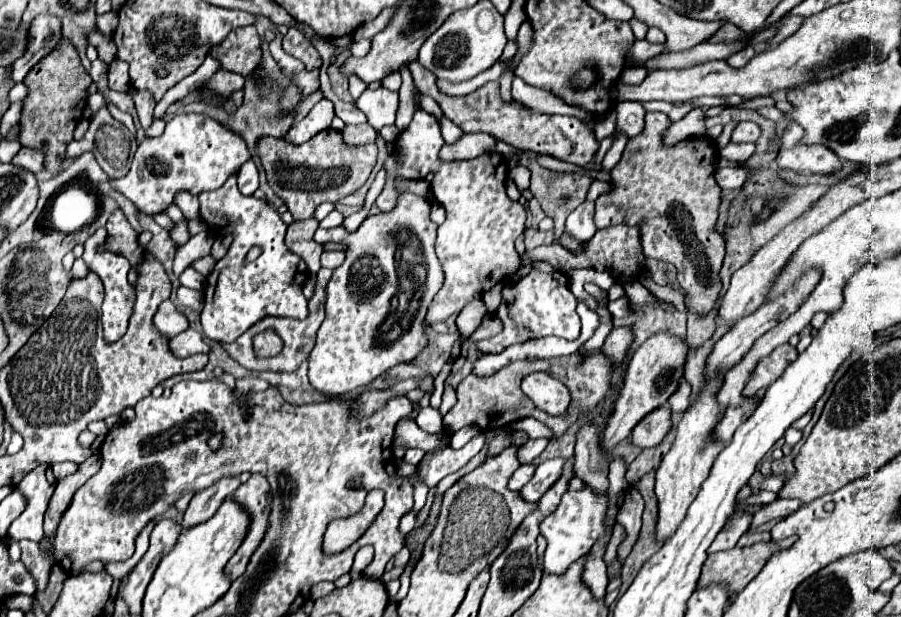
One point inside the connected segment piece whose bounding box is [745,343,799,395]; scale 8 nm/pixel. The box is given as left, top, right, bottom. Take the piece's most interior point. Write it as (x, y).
(770, 369)

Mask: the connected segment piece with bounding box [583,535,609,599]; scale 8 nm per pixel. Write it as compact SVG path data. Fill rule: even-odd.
M605 535L605 539L601 539L601 543L595 543L593 549L591 549L591 557L587 559L587 565L585 565L585 573L583 573L583 579L585 583L589 583L593 595L597 599L603 599L605 593L607 593L607 583L609 583L609 577L607 577L607 565L603 563L601 559L601 547L607 543L609 535Z

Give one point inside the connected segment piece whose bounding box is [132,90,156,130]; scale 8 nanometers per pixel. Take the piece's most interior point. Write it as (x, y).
(143, 101)

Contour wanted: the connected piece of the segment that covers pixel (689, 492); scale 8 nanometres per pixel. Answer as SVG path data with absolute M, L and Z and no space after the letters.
M711 381L703 387L697 401L689 405L689 409L683 413L683 419L677 423L677 437L673 441L671 451L663 457L661 467L657 469L657 483L655 483L655 495L657 495L657 541L667 541L679 527L679 523L685 519L687 507L697 497L697 491L701 483L707 479L713 459L717 457L717 451L721 451L723 443L711 443L709 433L713 431L717 419L719 419L719 407L715 401L719 381Z

